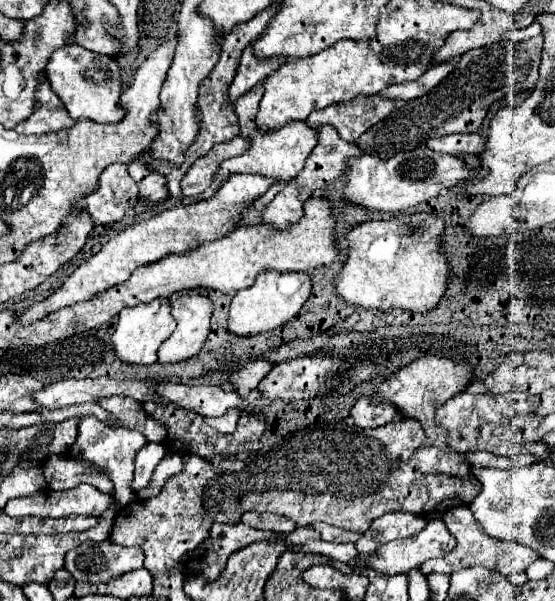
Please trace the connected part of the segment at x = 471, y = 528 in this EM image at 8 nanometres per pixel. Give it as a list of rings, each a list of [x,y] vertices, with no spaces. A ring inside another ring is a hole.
[[[457,506],[457,508],[451,508],[443,522],[445,520],[451,520],[447,524],[449,532],[457,538],[457,546],[445,554],[443,558],[437,558],[437,560],[427,560],[423,566],[421,566],[421,572],[427,576],[431,572],[441,572],[441,574],[453,574],[457,570],[463,570],[463,568],[469,568],[469,566],[485,566],[489,570],[495,570],[495,572],[501,572],[503,576],[511,576],[511,574],[517,574],[517,572],[525,572],[525,568],[537,560],[539,556],[531,550],[531,548],[525,548],[525,544],[513,544],[513,542],[505,542],[505,540],[493,540],[491,536],[485,536],[485,532],[481,532],[481,526],[477,524],[477,520],[473,518],[471,510],[467,506]]]

